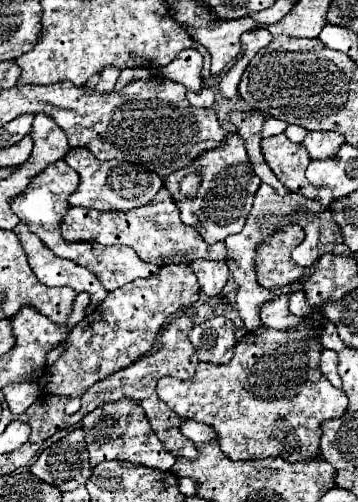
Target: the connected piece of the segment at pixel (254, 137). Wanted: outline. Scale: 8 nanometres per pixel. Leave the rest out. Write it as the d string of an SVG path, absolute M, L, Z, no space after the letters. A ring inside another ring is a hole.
M232 112L230 114L230 122L236 126L236 132L242 136L246 152L248 152L248 160L256 172L256 176L272 186L280 196L288 194L288 188L284 188L280 184L280 180L276 180L276 176L272 174L272 170L268 168L262 150L260 150L260 140L262 140L262 124L264 124L266 116L260 112Z

